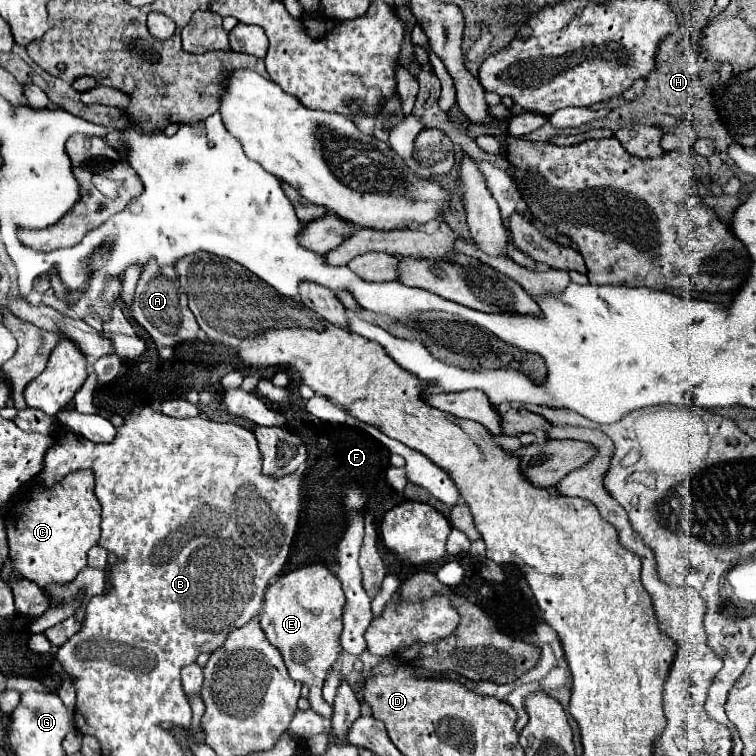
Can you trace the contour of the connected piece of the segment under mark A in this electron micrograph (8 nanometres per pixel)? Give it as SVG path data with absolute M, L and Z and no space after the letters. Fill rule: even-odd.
M149 262L139 278L131 314L149 332L149 336L153 338L153 342L159 348L195 340L195 336L199 332L199 324L187 306L187 294L183 292L183 288L179 284L175 268L165 266L163 270L159 270L159 266L155 266L155 262Z

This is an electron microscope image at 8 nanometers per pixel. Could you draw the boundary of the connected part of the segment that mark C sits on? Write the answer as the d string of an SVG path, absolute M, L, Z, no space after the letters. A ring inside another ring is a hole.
M77 470L67 474L55 488L43 490L35 486L25 500L13 506L5 516L7 538L9 538L9 556L13 558L13 568L19 576L33 580L41 588L47 582L71 582L79 570L87 566L87 552L91 546L99 542L99 526L101 526L101 504L95 496L95 482L91 470Z

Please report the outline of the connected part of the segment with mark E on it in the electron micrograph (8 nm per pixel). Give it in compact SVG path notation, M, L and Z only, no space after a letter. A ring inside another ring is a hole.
M311 564L277 576L265 592L261 612L261 628L267 640L281 652L291 678L309 686L311 708L323 718L333 716L321 696L321 686L327 670L341 652L339 636L343 632L343 610L345 594L339 578L327 566Z

